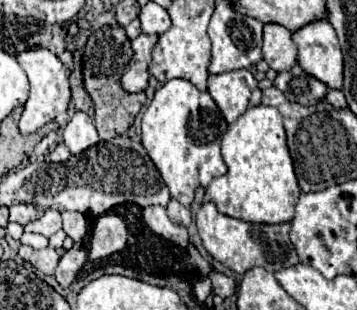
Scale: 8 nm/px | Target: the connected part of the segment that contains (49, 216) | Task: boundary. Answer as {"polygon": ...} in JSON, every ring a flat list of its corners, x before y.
{"polygon":[[48,209,40,219,32,221,24,227,24,231,28,231,28,233,40,233,44,237,52,237,60,229,62,229,62,217,58,211,52,211,52,209]]}

